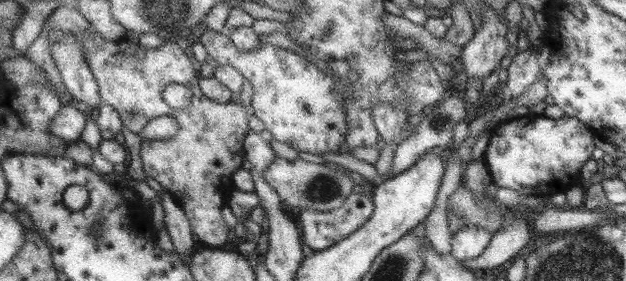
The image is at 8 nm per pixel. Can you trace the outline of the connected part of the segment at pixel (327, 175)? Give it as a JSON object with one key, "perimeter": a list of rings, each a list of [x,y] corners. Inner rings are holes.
{"perimeter":[[[278,156],[272,162],[263,173],[263,178],[275,189],[281,201],[291,207],[313,209],[317,212],[334,211],[343,205],[355,189],[355,181],[349,177],[348,171],[328,163],[311,163],[302,159],[289,161]]]}

